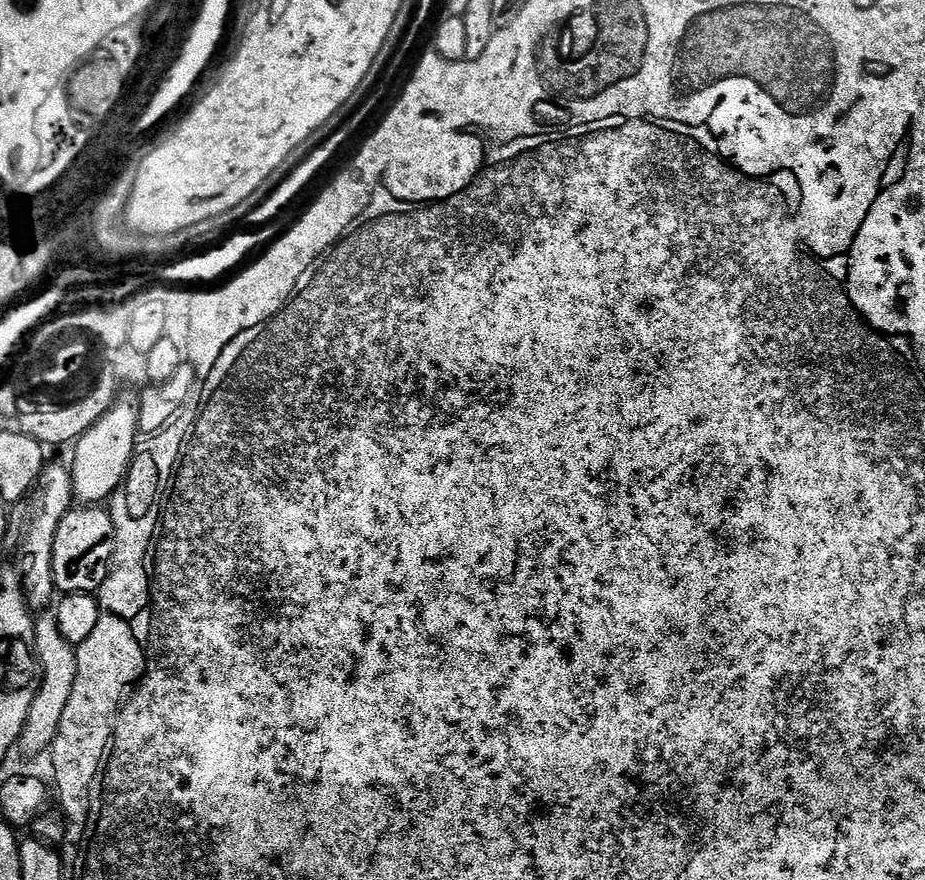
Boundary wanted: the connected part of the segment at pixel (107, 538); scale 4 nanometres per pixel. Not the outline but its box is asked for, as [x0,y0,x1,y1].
[54,506,116,593]

